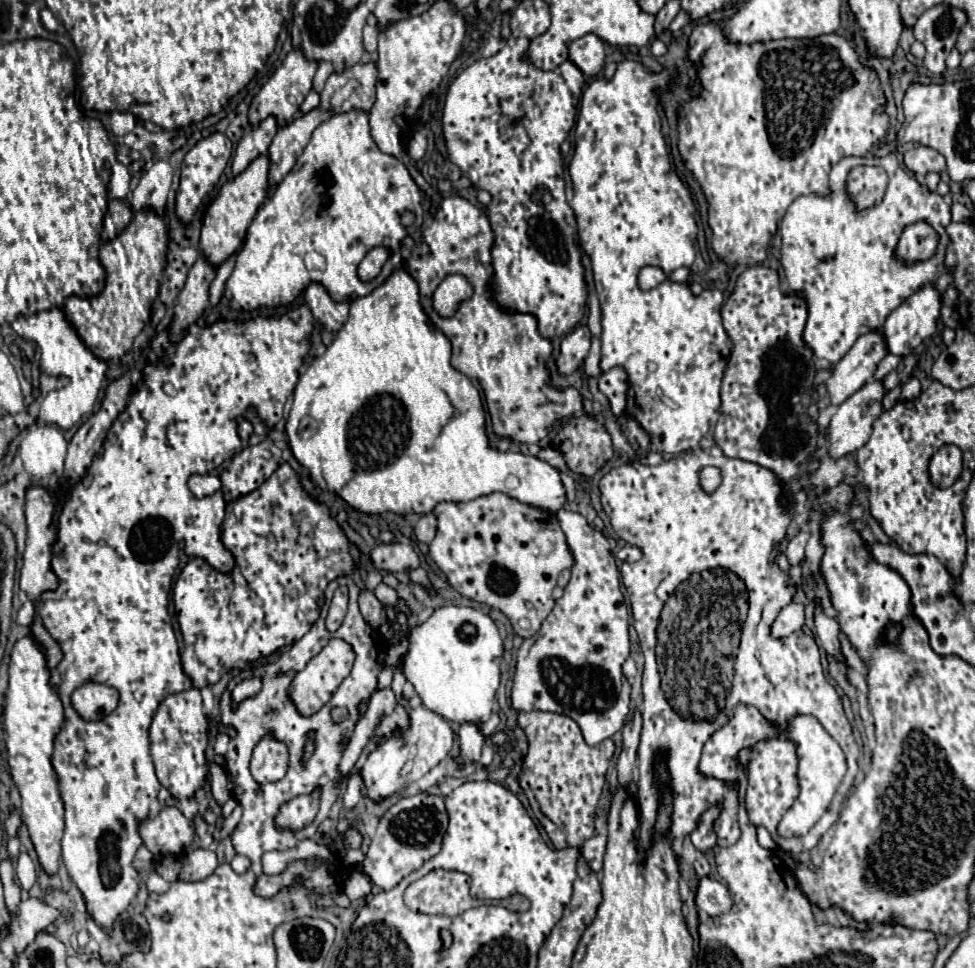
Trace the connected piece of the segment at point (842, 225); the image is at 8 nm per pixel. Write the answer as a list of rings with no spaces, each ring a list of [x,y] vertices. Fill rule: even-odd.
[[[895,153],[885,157],[873,157],[889,175],[889,187],[881,205],[867,209],[865,213],[845,213],[843,181],[845,173],[857,163],[869,163],[869,157],[845,157],[829,175],[829,197],[797,197],[785,217],[781,219],[779,233],[783,237],[781,263],[789,283],[789,291],[797,291],[805,297],[809,307],[809,319],[805,325],[805,343],[813,349],[815,357],[837,363],[857,341],[859,335],[881,327],[887,315],[899,307],[917,287],[937,281],[945,271],[945,249],[949,237],[945,233],[951,223],[951,207],[945,199],[919,185],[917,179],[907,173]],[[925,219],[939,233],[937,257],[915,265],[905,265],[893,259],[893,245],[901,231],[915,221]]]

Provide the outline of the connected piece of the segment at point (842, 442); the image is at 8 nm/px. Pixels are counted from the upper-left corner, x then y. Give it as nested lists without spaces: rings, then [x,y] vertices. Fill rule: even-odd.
[[[869,381],[865,383],[857,393],[853,393],[845,403],[839,405],[839,411],[833,415],[831,423],[829,423],[829,443],[831,443],[831,455],[833,457],[843,457],[851,451],[857,451],[859,447],[863,447],[869,441],[871,435],[871,427],[875,423],[875,419],[883,413],[883,397],[885,397],[885,387],[883,381]]]

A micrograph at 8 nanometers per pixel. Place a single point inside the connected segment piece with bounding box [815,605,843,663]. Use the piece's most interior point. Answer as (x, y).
(827, 627)

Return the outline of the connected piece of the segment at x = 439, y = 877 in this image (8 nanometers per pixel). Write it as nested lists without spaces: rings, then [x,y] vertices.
[[[433,869],[405,889],[405,905],[411,911],[427,915],[457,917],[477,906],[469,895],[469,875],[459,871]]]

